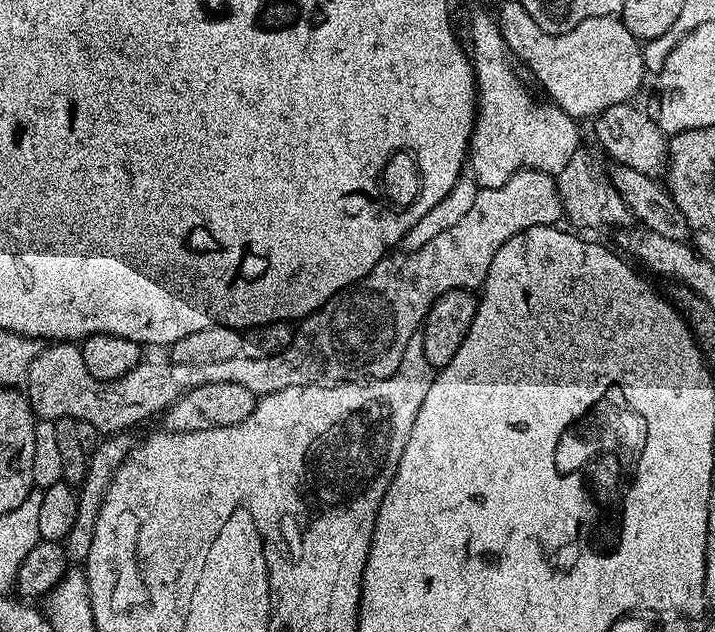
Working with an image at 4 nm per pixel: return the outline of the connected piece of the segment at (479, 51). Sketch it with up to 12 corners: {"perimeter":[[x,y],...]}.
{"perimeter":[[474,11],[470,172],[405,234],[409,252],[462,219],[480,188],[524,168],[558,174],[577,121],[539,104]]}

